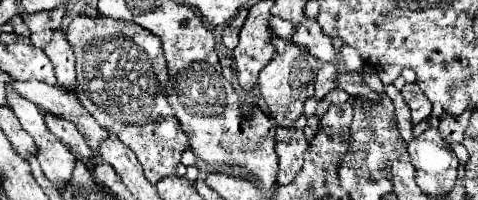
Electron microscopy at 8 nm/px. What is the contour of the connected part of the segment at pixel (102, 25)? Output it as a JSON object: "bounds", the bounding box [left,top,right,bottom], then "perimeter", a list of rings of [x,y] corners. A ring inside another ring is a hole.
{"bounds":[66,16,188,184],"perimeter":[[[88,16],[74,18],[66,38],[76,54],[76,96],[80,104],[104,130],[114,132],[138,156],[150,184],[174,174],[188,148],[188,138],[166,100],[168,70],[160,38],[132,22],[104,16],[94,20]]]}

